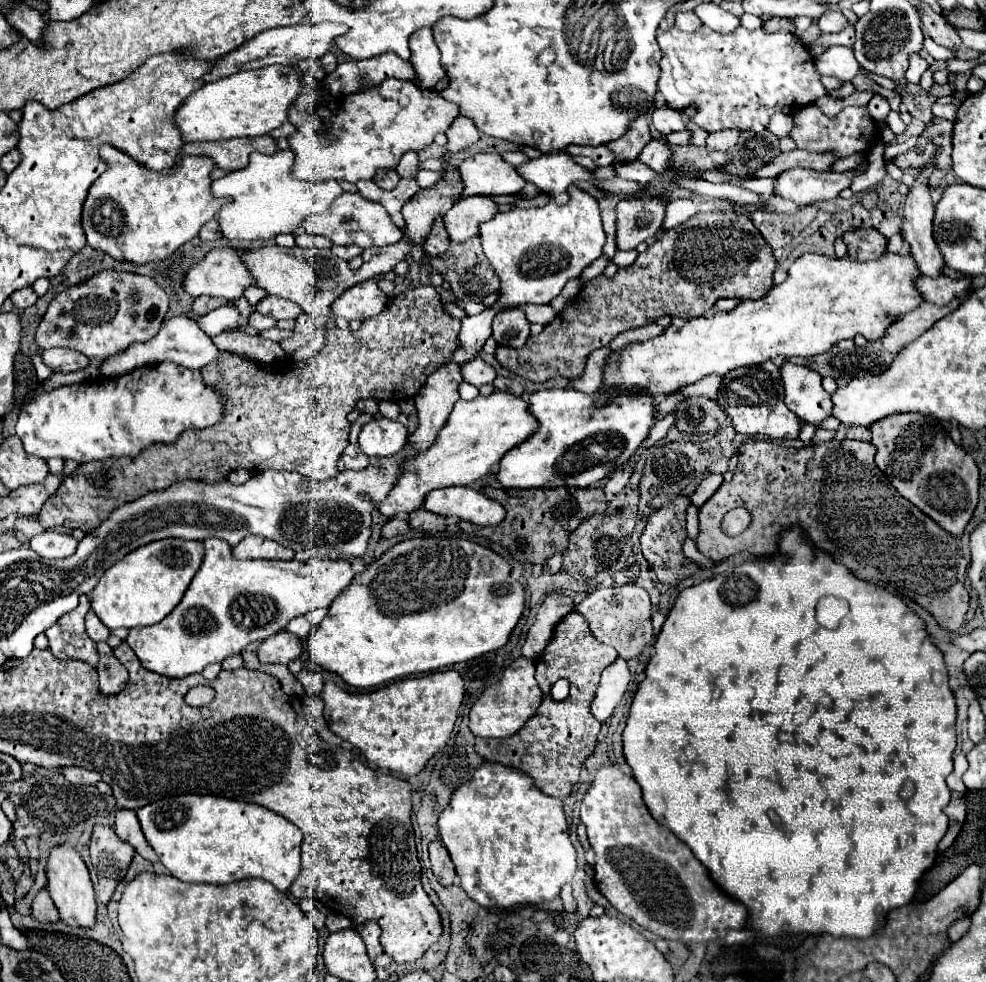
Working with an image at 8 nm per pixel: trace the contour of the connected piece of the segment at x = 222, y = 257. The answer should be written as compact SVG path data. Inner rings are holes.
M215 248L203 260L189 268L183 280L185 292L191 296L223 296L237 300L247 286L255 285L249 268L235 248Z

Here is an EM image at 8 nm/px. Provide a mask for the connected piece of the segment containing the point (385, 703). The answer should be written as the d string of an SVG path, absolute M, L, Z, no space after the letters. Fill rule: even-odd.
M457 670L433 672L417 678L405 678L373 692L351 694L333 682L323 688L323 716L333 734L351 742L365 758L403 776L419 774L451 738L465 688Z

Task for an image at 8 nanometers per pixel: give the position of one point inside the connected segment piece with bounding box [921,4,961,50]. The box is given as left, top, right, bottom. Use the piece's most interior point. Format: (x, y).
(932, 21)

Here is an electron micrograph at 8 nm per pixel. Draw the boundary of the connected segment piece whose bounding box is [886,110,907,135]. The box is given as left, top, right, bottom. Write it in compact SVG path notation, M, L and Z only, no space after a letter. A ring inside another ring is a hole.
M892 110L888 114L886 122L897 135L902 134L907 128L907 125L901 120L899 113Z

